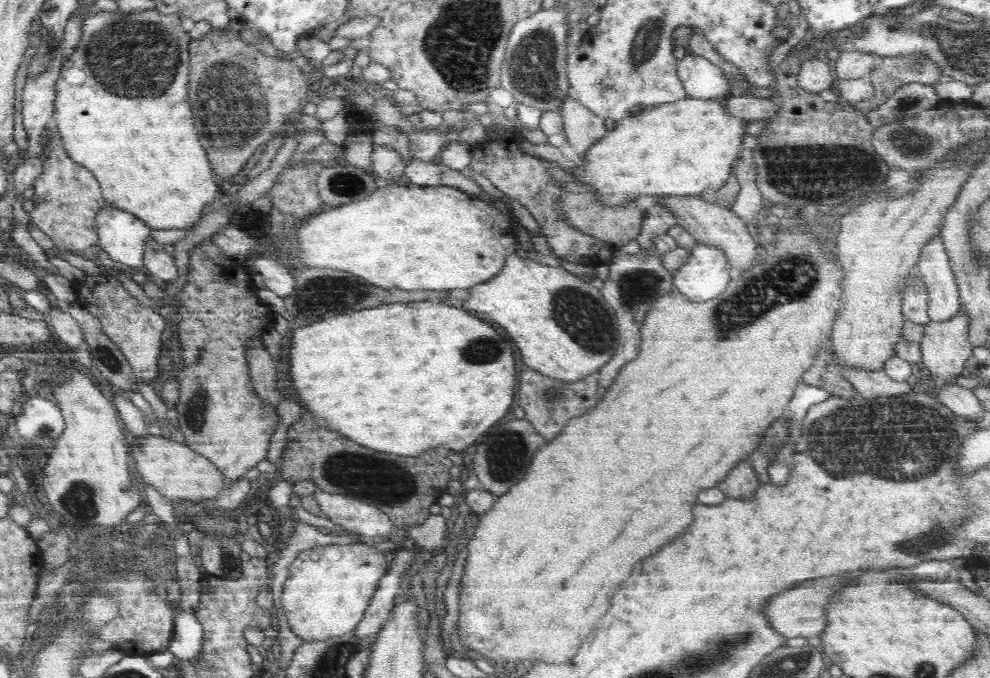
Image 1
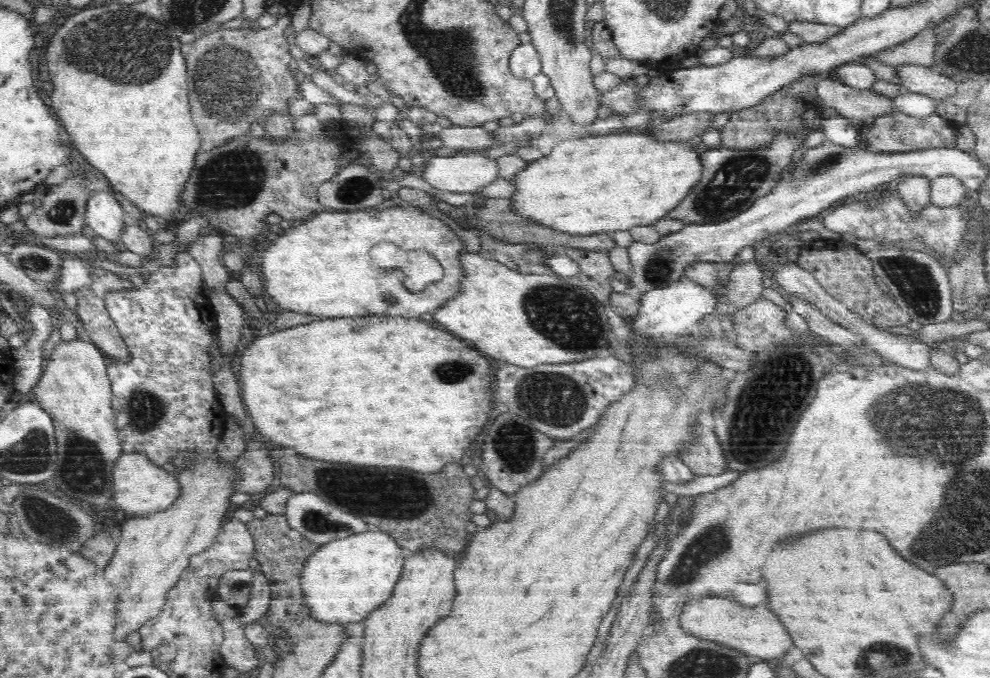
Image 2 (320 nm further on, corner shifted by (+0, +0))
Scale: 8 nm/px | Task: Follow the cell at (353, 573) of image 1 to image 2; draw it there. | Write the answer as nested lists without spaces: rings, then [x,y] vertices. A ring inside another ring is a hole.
[[[363,532],[350,535],[346,538],[341,538],[328,544],[321,545],[307,561],[301,572],[300,576],[300,588],[304,591],[304,604],[308,605],[308,612],[316,619],[316,621],[322,621],[324,623],[348,623],[348,622],[364,622],[364,619],[374,610],[382,606],[384,602],[392,596],[394,587],[400,575],[402,569],[404,569],[405,557],[407,552],[396,542],[396,539],[392,535],[388,535],[385,532]]]

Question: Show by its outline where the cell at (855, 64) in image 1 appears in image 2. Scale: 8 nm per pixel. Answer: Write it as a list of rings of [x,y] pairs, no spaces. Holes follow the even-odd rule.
[[[937,26],[926,28],[910,40],[884,49],[884,52],[872,57],[891,67],[913,64],[932,69],[934,67],[934,50],[940,41],[936,34],[937,29]]]

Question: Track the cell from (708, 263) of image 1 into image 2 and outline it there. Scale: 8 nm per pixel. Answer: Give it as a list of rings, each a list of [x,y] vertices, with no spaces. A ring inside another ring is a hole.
[[[684,277],[672,285],[642,294],[640,302],[640,316],[632,324],[627,323],[627,327],[633,334],[654,334],[656,338],[662,338],[666,334],[686,334],[687,329],[694,328],[715,312],[718,298],[714,298],[706,287]]]

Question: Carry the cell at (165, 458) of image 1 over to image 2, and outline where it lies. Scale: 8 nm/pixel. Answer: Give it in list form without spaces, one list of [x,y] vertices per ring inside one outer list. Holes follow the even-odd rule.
[[[122,453],[112,469],[112,502],[124,512],[136,515],[150,515],[166,510],[179,497],[179,481],[176,473],[170,474],[156,466],[146,454]]]

